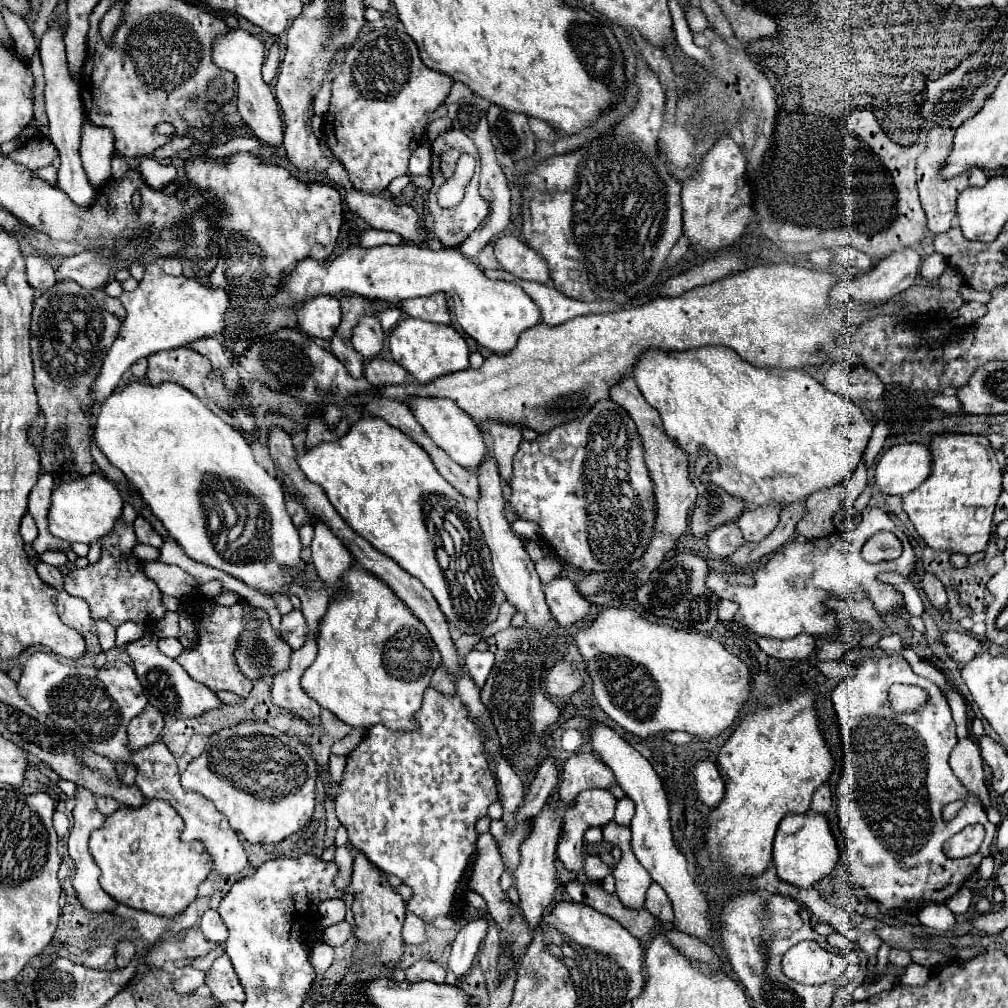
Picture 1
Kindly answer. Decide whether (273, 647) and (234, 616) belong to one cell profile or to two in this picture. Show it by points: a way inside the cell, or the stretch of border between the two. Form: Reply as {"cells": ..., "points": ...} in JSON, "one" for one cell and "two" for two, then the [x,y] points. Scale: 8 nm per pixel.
{"cells":"two","points":[[252,681],[239,668],[236,653],[239,649],[242,635],[248,631],[260,630],[262,626],[262,621],[254,615],[255,608]]}

